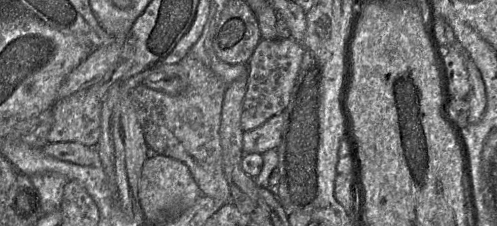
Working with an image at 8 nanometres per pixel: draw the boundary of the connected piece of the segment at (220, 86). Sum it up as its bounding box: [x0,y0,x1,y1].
[130,53,231,204]

